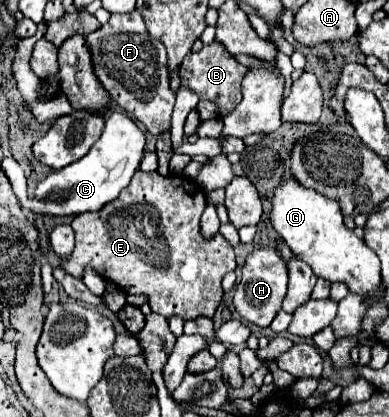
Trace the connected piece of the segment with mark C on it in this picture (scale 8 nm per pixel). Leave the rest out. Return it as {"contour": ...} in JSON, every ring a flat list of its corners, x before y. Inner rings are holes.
{"contour":[[113,110,105,122,101,138,91,146,89,154,73,162,73,166,65,166,65,170,55,170,47,178,43,178,35,188,35,196,25,200,21,206,31,210,33,214,51,218,97,212,107,202,113,202,125,186,129,186,135,170,141,164,143,148,145,134,125,116,125,112]]}

